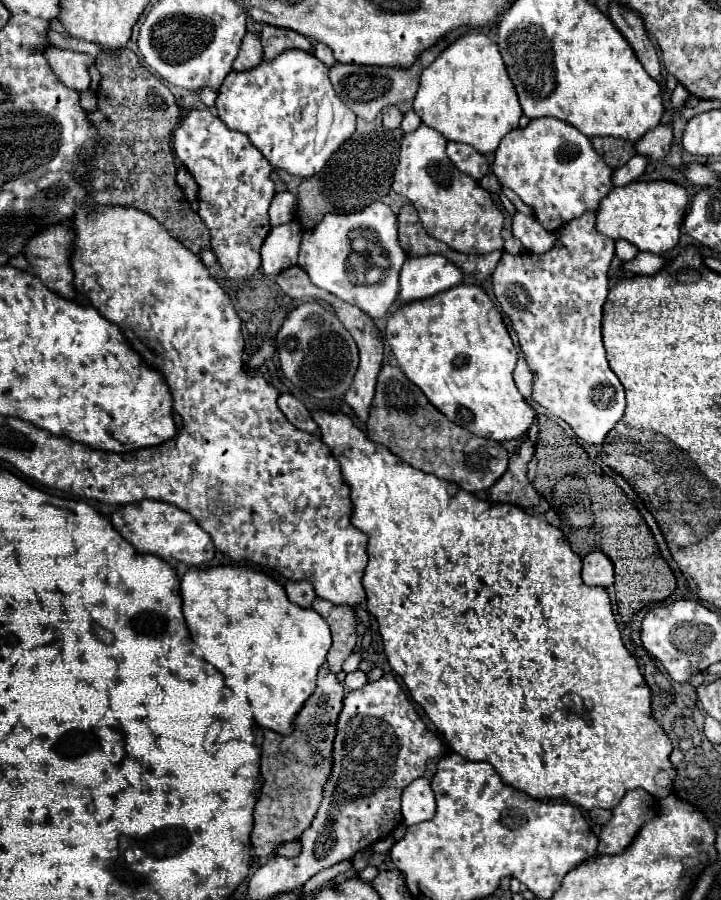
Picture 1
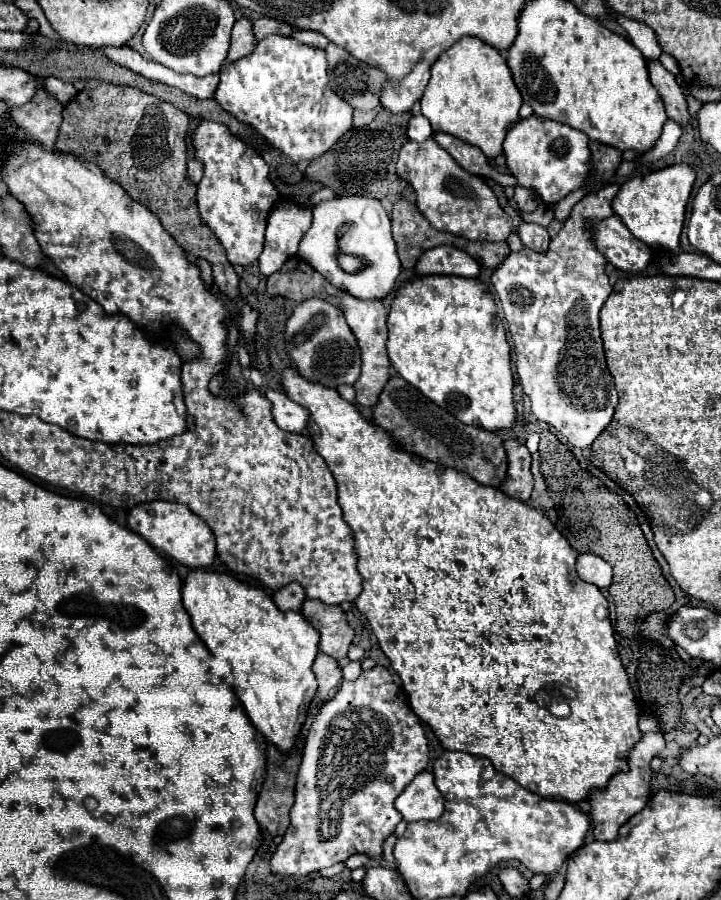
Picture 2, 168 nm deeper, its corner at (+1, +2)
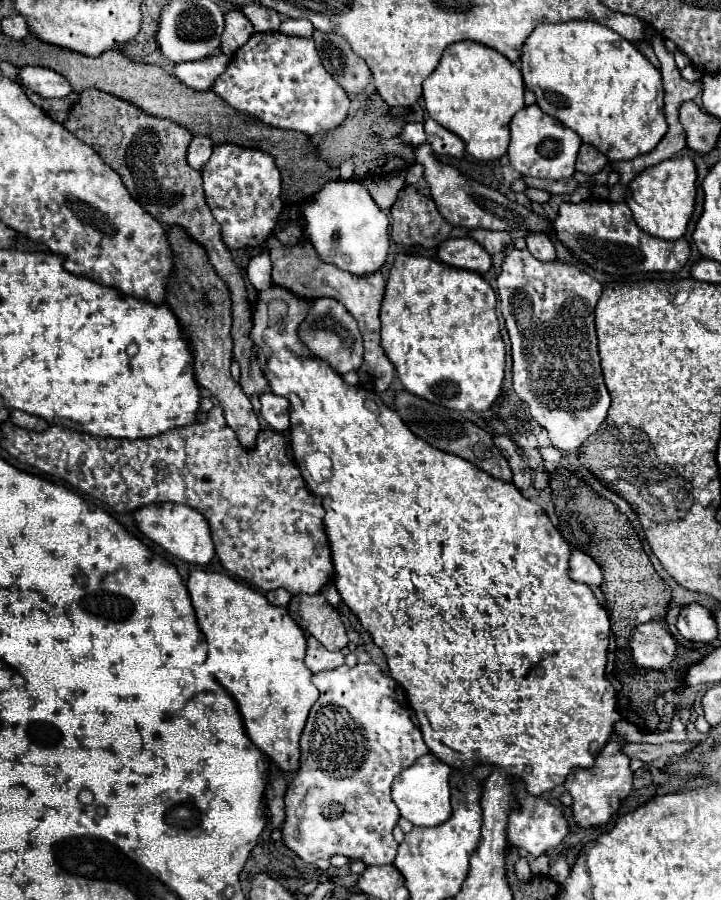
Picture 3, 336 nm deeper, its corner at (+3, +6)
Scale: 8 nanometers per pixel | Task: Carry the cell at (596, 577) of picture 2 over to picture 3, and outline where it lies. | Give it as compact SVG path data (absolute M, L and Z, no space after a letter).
M573 550L571 554L571 562L569 562L569 576L577 582L589 584L589 586L601 586L603 582L603 572L597 566L597 562L589 556L583 554L581 550Z

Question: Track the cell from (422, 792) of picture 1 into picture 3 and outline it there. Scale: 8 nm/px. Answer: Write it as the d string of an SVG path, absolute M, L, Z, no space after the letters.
M425 754L411 768L403 770L393 782L393 802L397 804L403 818L407 818L413 826L439 826L451 816L449 804L449 774L451 768L435 758L433 754Z

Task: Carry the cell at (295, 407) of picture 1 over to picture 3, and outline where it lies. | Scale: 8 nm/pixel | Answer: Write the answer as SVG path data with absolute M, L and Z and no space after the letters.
M273 392L261 394L261 414L273 430L277 430L277 432L289 430L289 426L291 426L289 408L291 408L291 404L285 396L277 396Z

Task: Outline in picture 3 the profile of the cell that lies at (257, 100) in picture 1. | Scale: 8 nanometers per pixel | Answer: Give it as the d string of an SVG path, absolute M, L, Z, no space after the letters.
M281 32L253 34L247 44L233 54L227 70L213 84L213 92L217 92L217 96L229 102L229 106L233 106L235 110L251 114L275 128L303 132L309 138L319 132L335 130L349 114L349 98L345 90L341 90L341 86L333 82L333 76L321 66L313 38L293 38Z

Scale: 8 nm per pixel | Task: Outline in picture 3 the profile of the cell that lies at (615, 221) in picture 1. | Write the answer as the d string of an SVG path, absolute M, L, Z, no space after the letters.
M675 156L669 160L663 160L655 166L645 168L641 174L637 174L629 186L625 202L633 212L633 218L637 226L657 238L663 240L677 240L685 234L687 222L693 214L693 202L695 202L695 164L689 156Z

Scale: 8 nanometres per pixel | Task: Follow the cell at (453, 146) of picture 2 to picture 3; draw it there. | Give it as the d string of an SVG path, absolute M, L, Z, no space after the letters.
M431 118L425 120L425 134L427 134L427 144L431 144L431 148L437 154L447 154L455 158L461 158L465 154L465 142L457 134L433 122Z

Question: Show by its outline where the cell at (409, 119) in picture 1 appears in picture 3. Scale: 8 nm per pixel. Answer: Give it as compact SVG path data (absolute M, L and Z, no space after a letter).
M409 122L403 126L401 130L401 140L411 144L411 146L417 146L417 144L423 144L425 142L425 132L423 132L423 124L421 122Z

